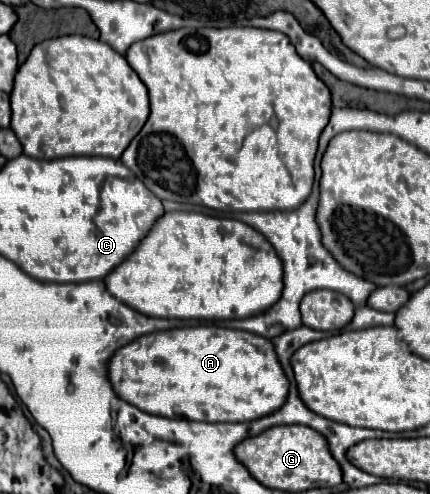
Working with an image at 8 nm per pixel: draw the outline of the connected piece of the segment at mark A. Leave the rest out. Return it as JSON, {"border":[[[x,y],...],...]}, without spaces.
{"border":[[[222,326],[140,336],[112,356],[108,372],[116,394],[142,412],[200,422],[248,422],[268,416],[286,404],[290,390],[290,380],[268,338]]]}

